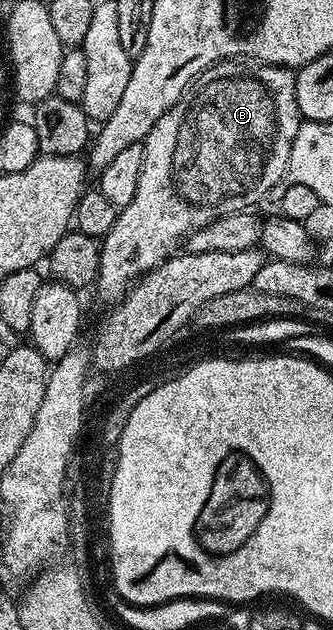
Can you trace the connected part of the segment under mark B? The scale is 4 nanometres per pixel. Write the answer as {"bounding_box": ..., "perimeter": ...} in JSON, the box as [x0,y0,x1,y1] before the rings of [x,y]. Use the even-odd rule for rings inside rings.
{"bounding_box":[95,59,303,303],"perimeter":[[[230,59],[219,61],[216,65],[211,66],[211,68],[204,69],[189,84],[183,96],[163,114],[159,119],[159,123],[155,123],[155,127],[151,127],[151,131],[144,139],[145,158],[143,159],[143,171],[139,171],[139,187],[135,190],[135,199],[131,199],[131,203],[127,203],[127,207],[118,212],[115,219],[115,227],[111,227],[111,231],[100,242],[101,262],[99,263],[99,271],[97,272],[95,282],[95,290],[97,289],[98,295],[103,300],[109,301],[108,303],[116,302],[130,286],[131,280],[129,281],[129,277],[133,277],[132,279],[140,278],[142,275],[148,273],[150,269],[155,269],[164,261],[169,260],[171,254],[174,252],[173,241],[178,240],[177,242],[180,242],[182,238],[193,233],[199,227],[203,227],[208,221],[214,221],[223,215],[231,215],[232,213],[248,210],[250,207],[253,207],[249,205],[263,200],[273,188],[276,190],[286,180],[292,142],[302,122],[303,118],[297,112],[295,73],[292,68],[254,63],[249,59]]]}

